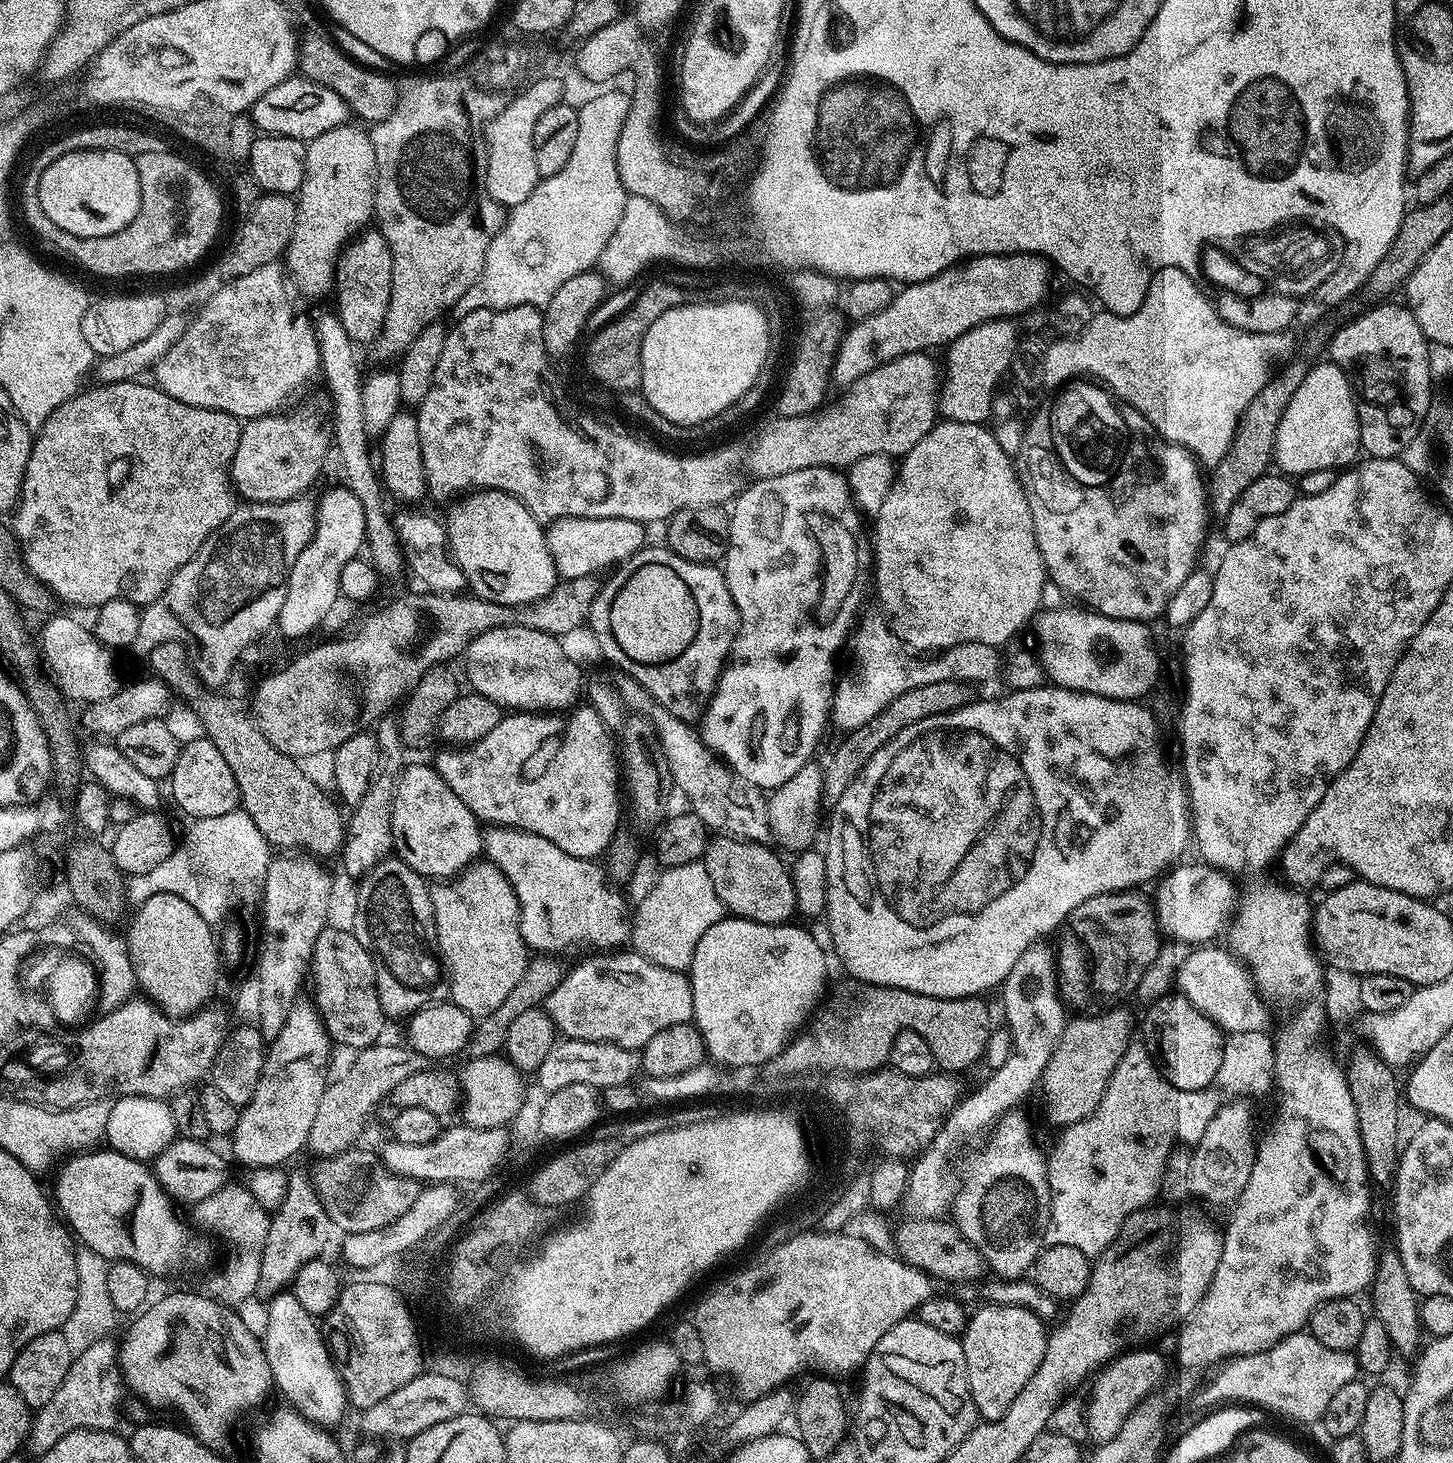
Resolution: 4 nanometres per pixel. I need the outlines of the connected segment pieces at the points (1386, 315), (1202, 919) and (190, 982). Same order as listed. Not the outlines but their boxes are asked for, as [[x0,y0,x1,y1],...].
[[1326,302,1432,460],[1155,862,1238,946],[126,892,222,1018]]

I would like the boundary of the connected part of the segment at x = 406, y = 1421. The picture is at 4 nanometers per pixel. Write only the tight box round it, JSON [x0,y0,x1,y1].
[362,1370,470,1438]

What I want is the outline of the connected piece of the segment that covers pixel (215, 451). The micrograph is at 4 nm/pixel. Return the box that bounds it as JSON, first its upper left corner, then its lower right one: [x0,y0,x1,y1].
[14,380,242,610]

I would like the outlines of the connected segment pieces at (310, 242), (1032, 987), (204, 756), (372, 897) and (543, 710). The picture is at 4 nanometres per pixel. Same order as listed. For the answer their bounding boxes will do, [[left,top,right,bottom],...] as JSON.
[[286,122,376,296],[910,942,1066,1192],[170,738,241,818],[350,858,450,1021],[462,626,582,714]]

